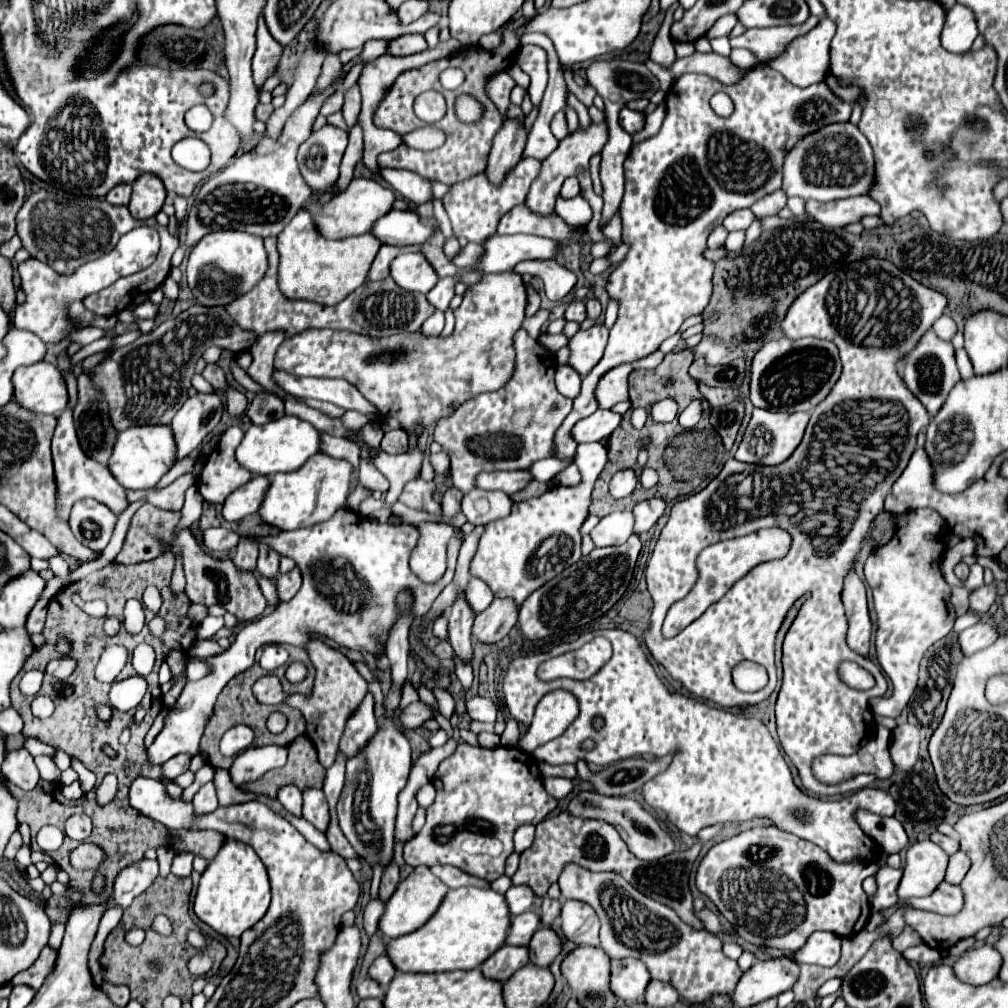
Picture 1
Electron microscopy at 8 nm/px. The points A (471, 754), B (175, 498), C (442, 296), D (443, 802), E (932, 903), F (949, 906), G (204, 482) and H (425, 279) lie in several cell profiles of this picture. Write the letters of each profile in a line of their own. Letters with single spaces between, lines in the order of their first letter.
A D
B
C
E F
G
H

